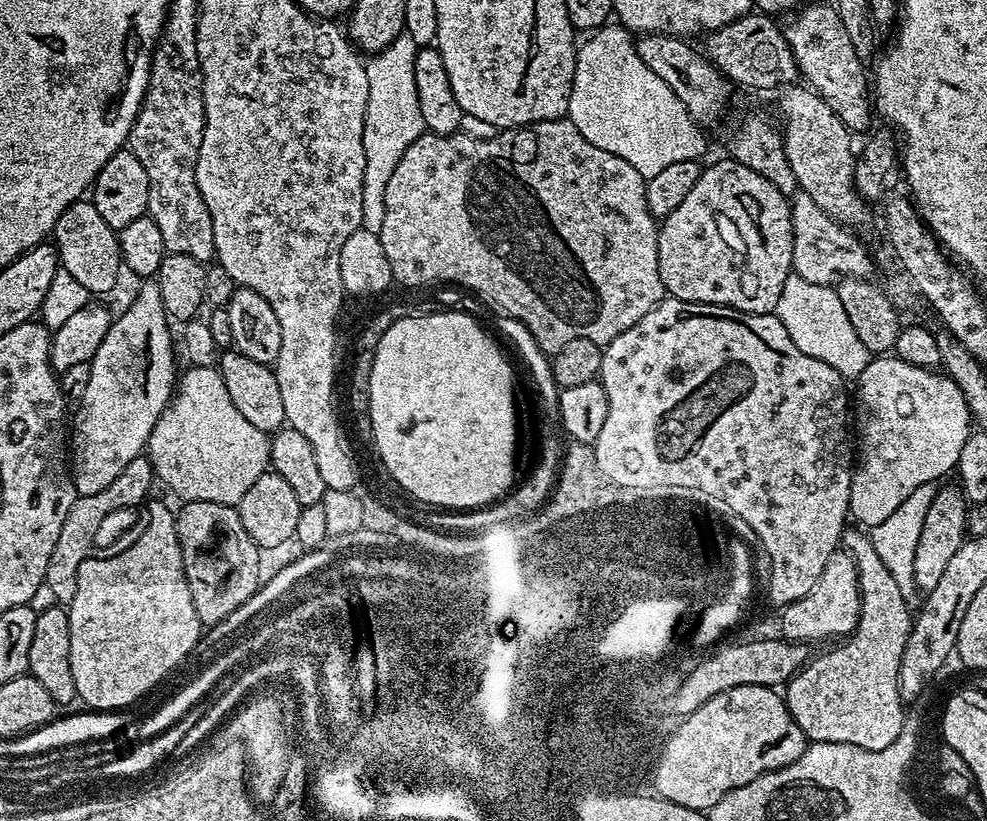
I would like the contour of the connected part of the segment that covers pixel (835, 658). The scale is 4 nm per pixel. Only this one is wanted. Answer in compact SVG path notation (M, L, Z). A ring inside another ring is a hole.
M845 531L843 547L854 558L860 571L860 617L856 629L837 648L824 652L820 657L809 659L808 663L788 681L786 703L794 722L804 731L812 742L842 742L850 746L862 746L862 750L886 750L898 734L902 734L906 723L904 717L905 701L900 699L898 690L898 670L902 666L902 654L906 650L908 635L912 629L913 613L908 613L910 602L902 598L894 574L886 570L878 550L874 550L871 535Z

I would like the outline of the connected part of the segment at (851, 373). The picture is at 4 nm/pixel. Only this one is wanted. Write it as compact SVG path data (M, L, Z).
M790 275L782 286L774 314L782 326L786 326L786 334L794 338L794 346L798 346L802 354L810 354L810 358L834 366L834 370L845 378L858 378L862 370L866 370L870 354L866 346L862 346L858 334L854 334L854 326L850 326L850 318L846 318L846 310L842 310L842 302L838 302L835 287L806 282L806 278Z

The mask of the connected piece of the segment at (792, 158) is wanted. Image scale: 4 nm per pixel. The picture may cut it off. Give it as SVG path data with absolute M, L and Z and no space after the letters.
M807 86L796 87L785 87L779 96L780 116L784 119L784 149L799 191L810 194L832 220L845 226L857 226L867 218L869 205L856 188L858 160L856 164L852 157L853 133L848 131L838 114L822 102L817 92Z

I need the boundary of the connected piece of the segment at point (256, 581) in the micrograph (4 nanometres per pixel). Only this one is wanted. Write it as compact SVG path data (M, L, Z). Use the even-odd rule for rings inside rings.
M190 500L183 507L176 512L176 529L184 573L201 625L215 626L259 590L262 552L246 534L246 526L242 526L242 518L233 505Z

